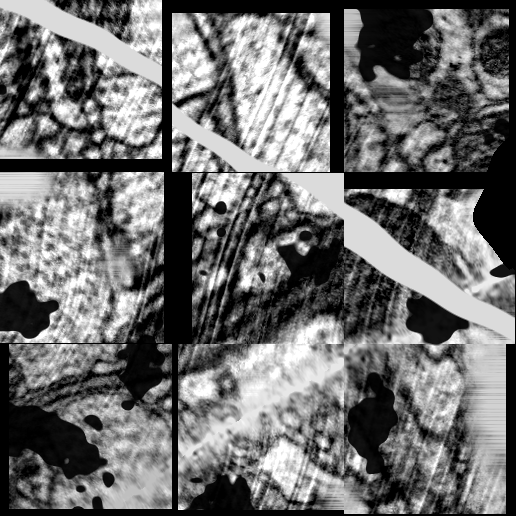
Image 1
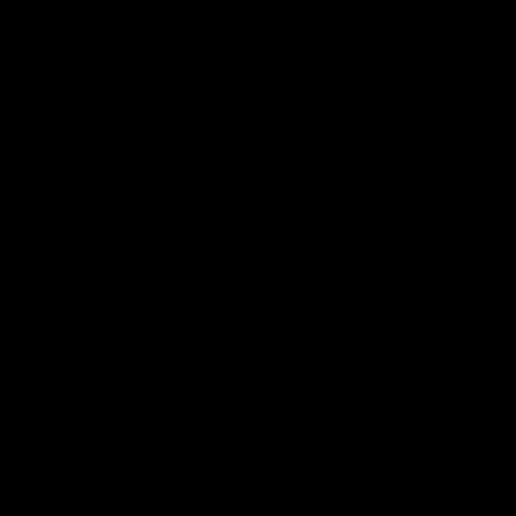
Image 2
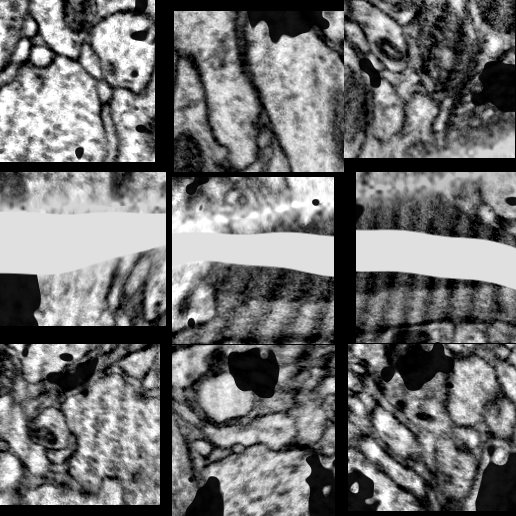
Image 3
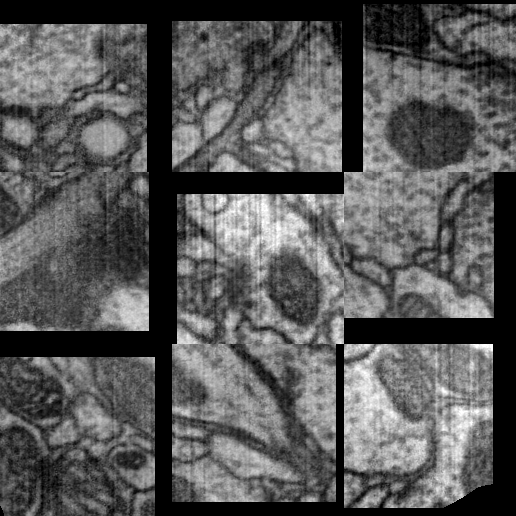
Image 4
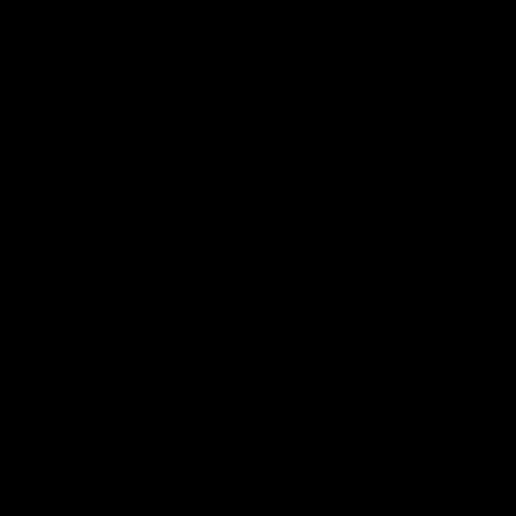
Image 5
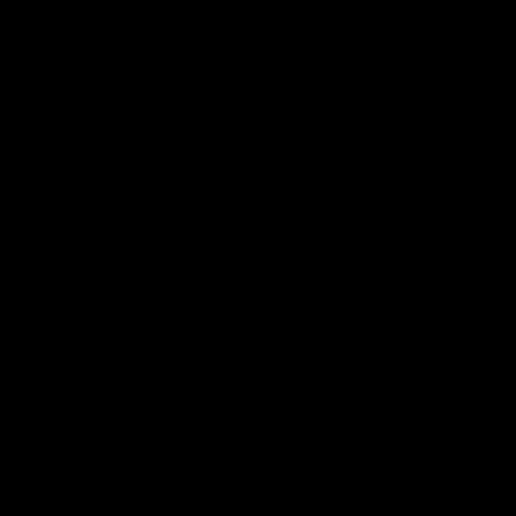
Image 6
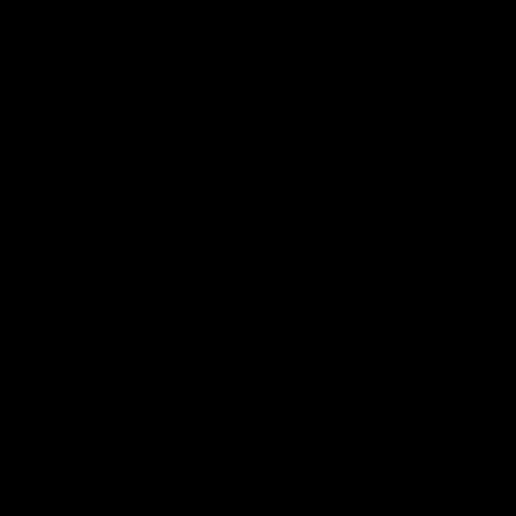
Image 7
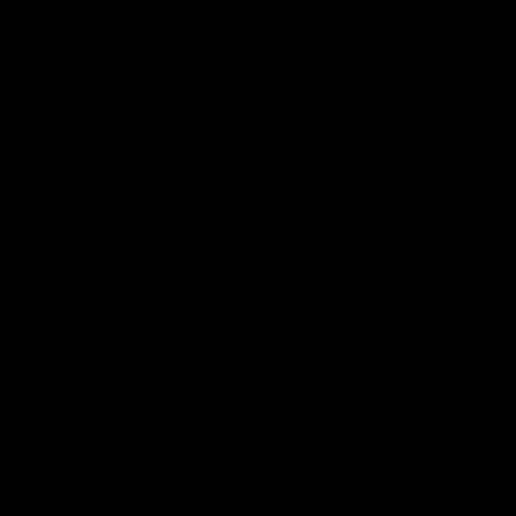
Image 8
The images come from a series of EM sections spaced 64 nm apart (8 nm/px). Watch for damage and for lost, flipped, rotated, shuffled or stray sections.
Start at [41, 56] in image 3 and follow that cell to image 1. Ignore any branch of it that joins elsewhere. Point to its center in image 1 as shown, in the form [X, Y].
[45, 126]

